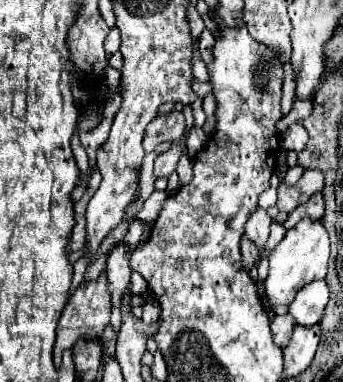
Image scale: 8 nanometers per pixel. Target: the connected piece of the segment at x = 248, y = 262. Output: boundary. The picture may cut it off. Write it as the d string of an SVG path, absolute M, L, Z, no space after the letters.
M242 237L240 253L242 253L242 267L244 267L246 271L250 271L250 269L254 267L254 259L256 259L256 255L258 255L258 251L256 251L254 243L252 243L252 241L248 241L246 237Z

